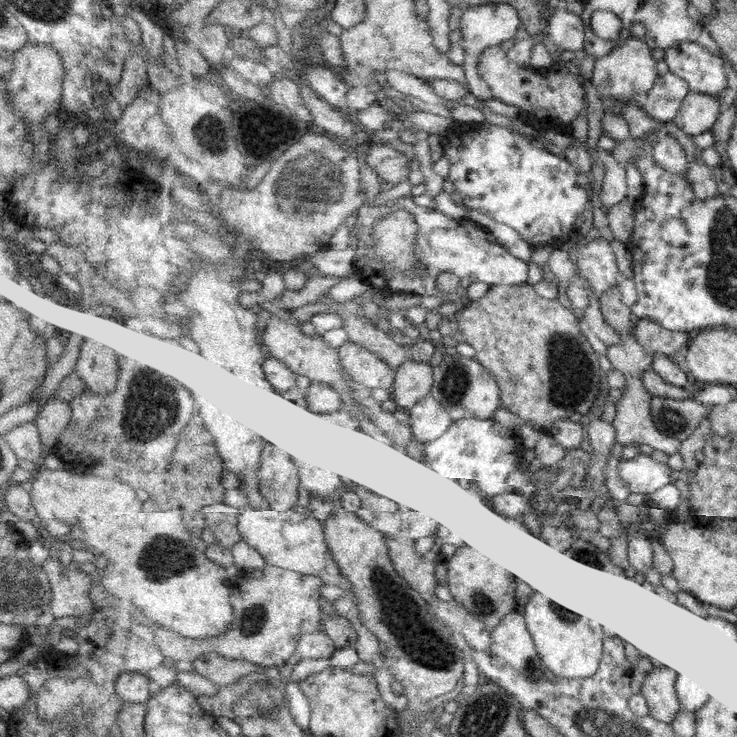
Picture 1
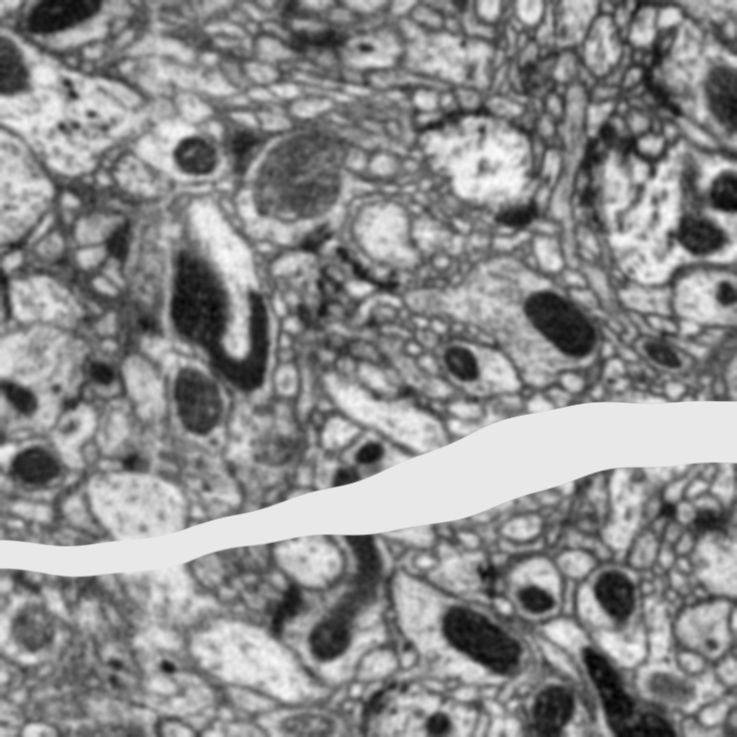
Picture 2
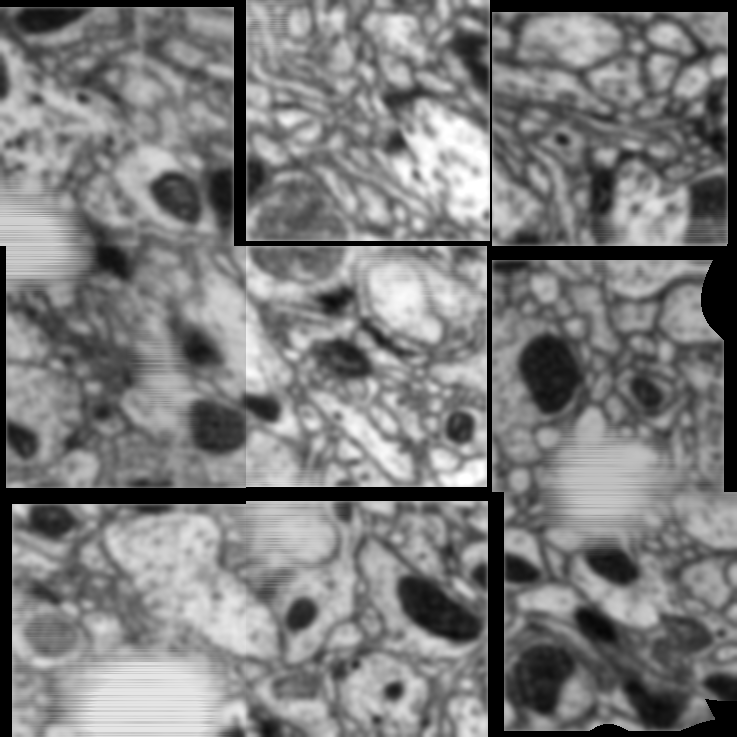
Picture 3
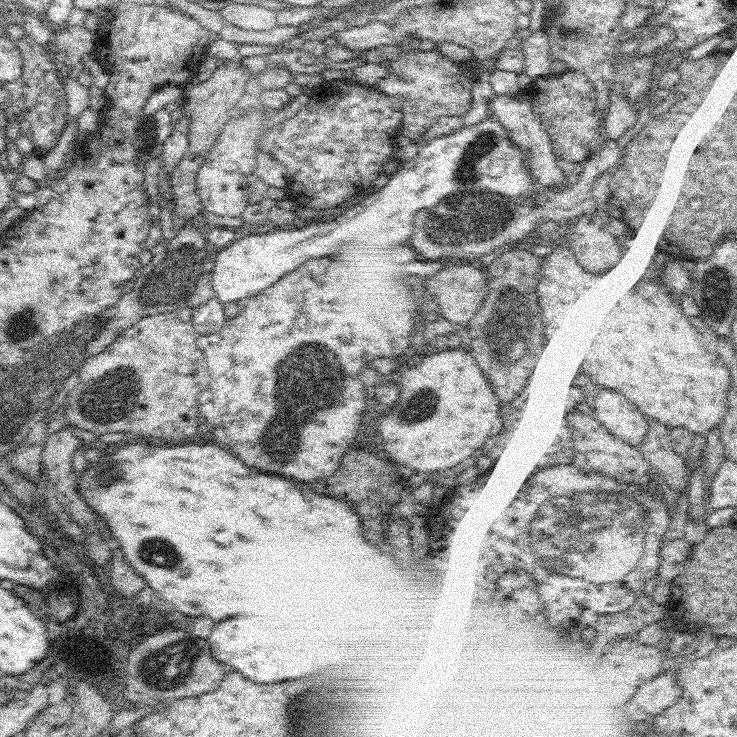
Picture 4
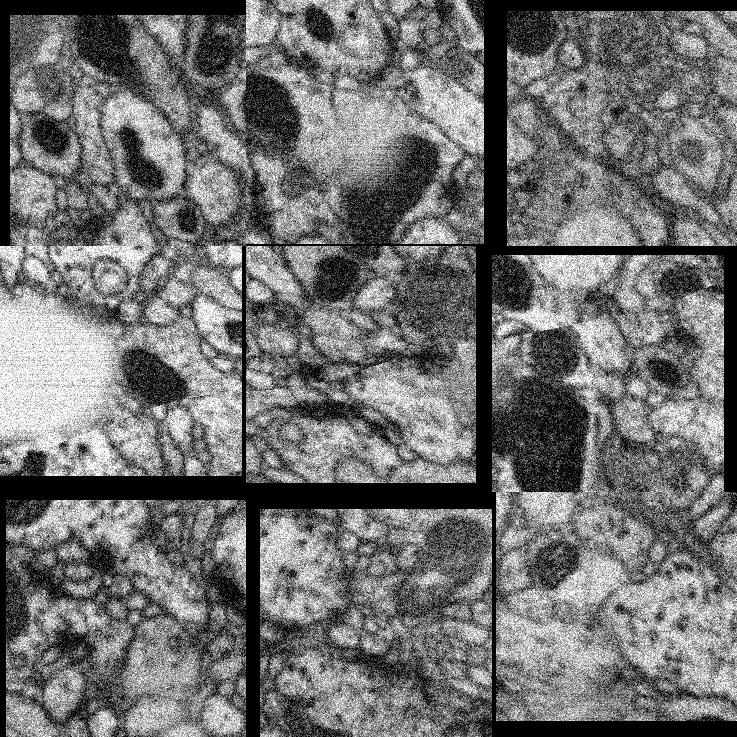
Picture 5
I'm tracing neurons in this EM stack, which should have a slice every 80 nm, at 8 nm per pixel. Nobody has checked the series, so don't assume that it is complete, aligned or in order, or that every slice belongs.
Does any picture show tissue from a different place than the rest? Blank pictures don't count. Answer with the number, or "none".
4

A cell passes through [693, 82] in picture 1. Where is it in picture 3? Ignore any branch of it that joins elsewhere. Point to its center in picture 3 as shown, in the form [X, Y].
[672, 38]

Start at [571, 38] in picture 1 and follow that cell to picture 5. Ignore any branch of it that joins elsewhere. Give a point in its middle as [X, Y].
[218, 717]

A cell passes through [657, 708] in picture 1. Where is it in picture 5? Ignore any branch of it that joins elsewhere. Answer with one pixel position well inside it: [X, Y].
[51, 147]

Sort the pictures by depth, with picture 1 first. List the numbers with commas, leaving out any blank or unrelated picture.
1, 3, 2, 5

